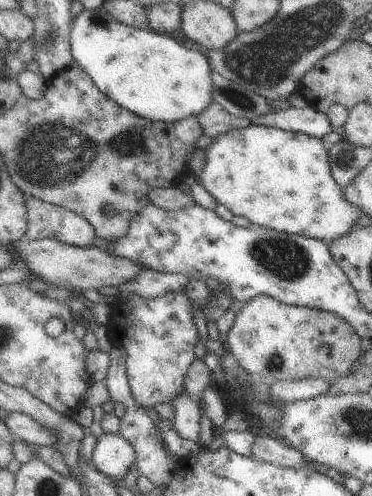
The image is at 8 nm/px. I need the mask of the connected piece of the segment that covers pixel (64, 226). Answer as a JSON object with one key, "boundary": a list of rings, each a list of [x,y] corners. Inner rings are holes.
{"boundary":[[[28,197],[27,200],[27,231],[25,240],[54,239],[60,242],[71,244],[72,246],[79,246],[80,248],[92,247],[92,242],[95,238],[96,232],[94,227],[80,214],[72,212],[60,205],[43,201],[38,197]]]}

